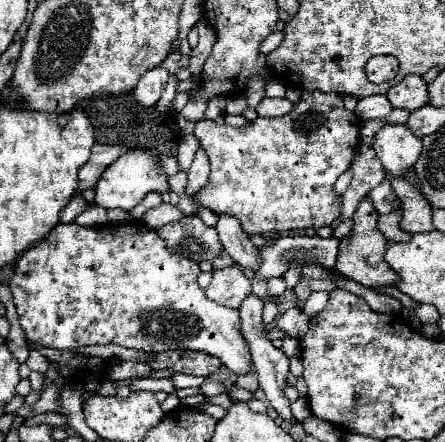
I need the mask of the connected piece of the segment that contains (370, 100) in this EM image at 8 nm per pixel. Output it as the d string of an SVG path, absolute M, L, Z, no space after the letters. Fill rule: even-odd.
M372 95L364 97L356 105L356 115L358 117L386 117L394 107L386 95Z

